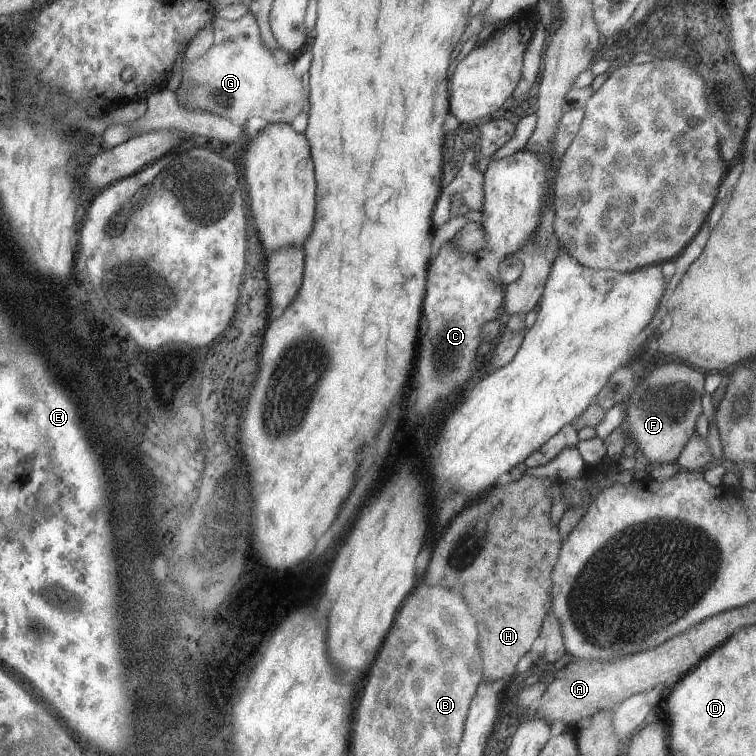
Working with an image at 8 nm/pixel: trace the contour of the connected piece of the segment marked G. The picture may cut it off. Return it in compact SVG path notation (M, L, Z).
M248 11L246 16L242 16L236 22L216 18L212 20L212 30L212 48L204 56L198 56L192 62L184 61L175 77L169 79L172 82L167 83L167 87L172 87L175 92L179 86L186 90L184 108L186 110L204 110L204 112L224 116L243 128L253 116L264 118L267 122L291 124L292 120L304 110L306 100L308 101L305 98L308 94L305 94L302 76L296 75L293 60L280 64L276 60L276 56L264 46L262 38L260 38L259 22L252 11Z

